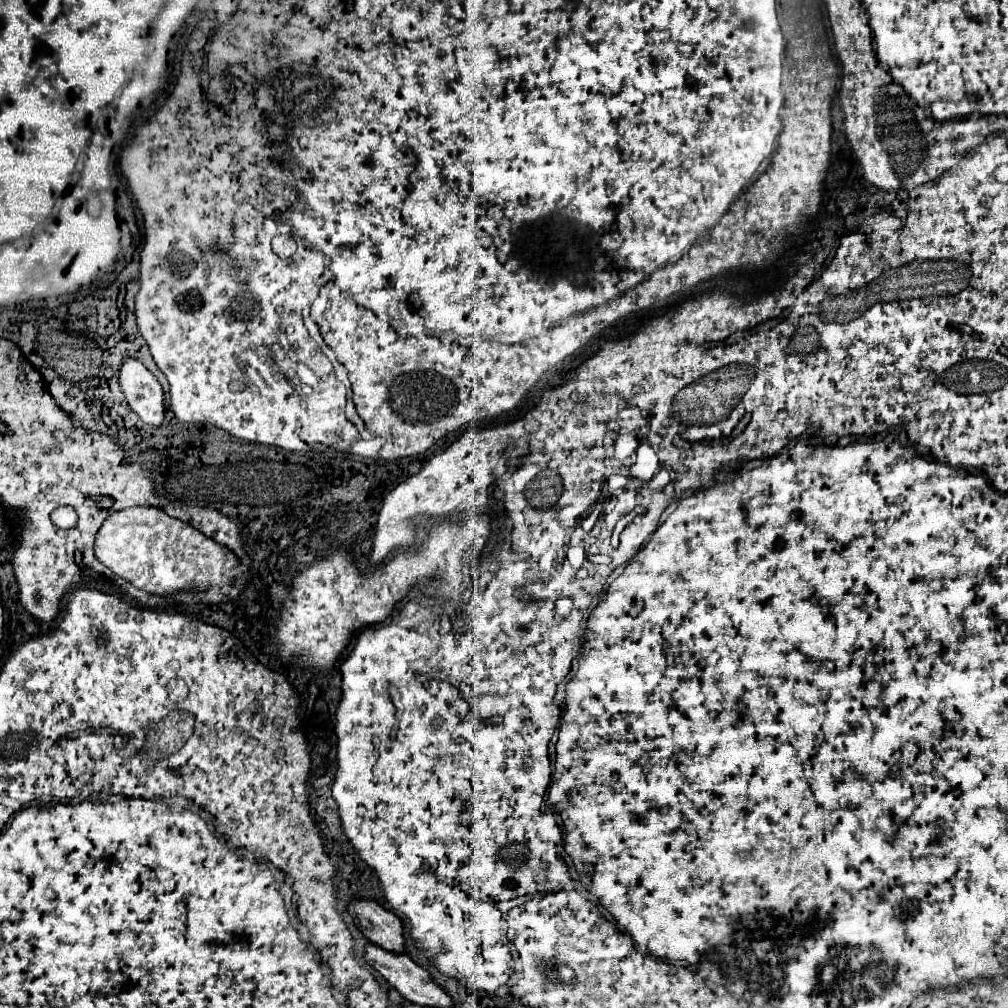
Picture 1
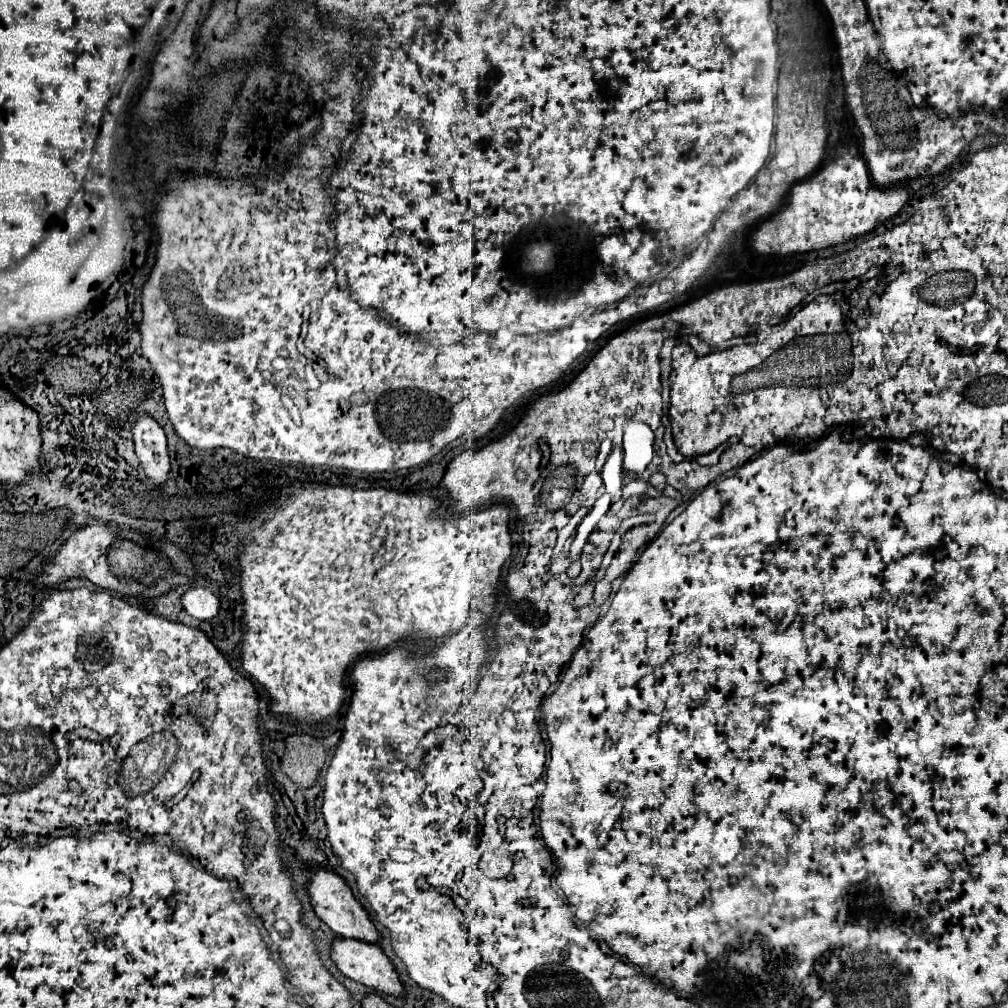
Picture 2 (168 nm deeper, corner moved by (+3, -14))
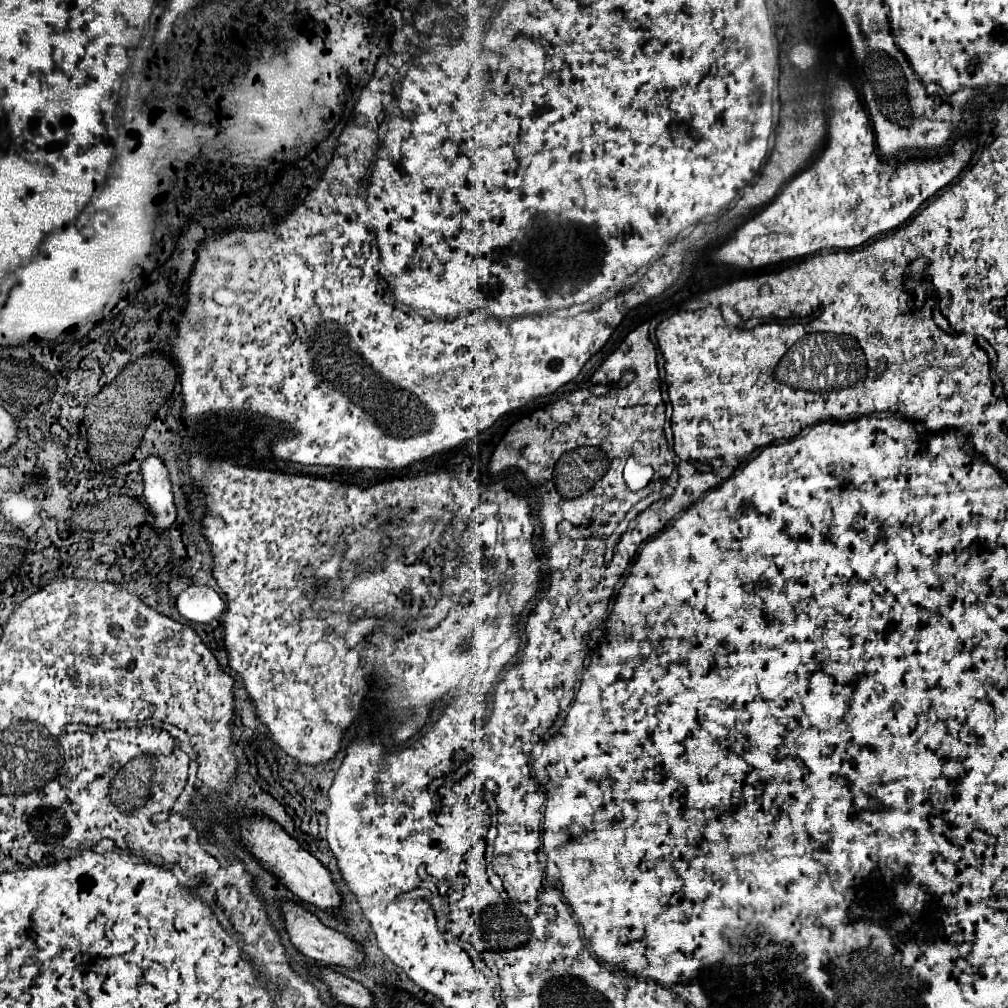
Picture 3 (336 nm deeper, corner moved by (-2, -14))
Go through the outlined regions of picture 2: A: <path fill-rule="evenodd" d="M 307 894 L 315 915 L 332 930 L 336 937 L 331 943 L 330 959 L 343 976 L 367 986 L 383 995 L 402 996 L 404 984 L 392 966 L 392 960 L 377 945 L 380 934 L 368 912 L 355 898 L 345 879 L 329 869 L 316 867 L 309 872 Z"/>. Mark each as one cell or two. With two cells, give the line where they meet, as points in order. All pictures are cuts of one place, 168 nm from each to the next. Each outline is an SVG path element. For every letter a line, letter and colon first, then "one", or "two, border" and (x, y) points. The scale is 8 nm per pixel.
A: two, border (336, 936), (352, 937), (360, 941), (376, 943)

